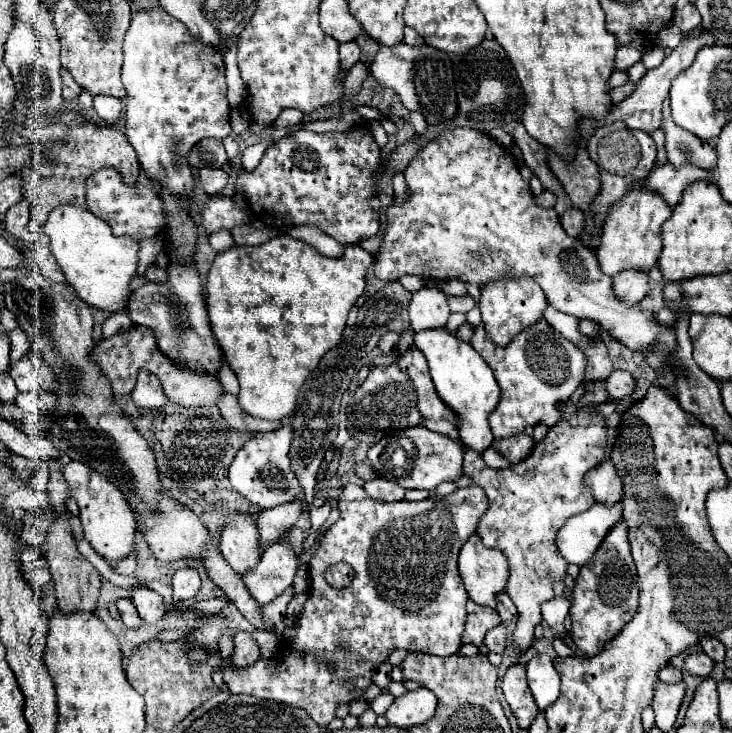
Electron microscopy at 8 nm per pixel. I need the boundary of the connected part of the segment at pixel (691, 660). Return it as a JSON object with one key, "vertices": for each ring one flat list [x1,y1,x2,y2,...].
{"vertices":[[704,651,700,653,692,653,686,657,684,661,684,667,692,673,692,675,698,675,698,677,708,677,712,673,716,663,712,663,712,659,708,659,708,655,704,655]]}

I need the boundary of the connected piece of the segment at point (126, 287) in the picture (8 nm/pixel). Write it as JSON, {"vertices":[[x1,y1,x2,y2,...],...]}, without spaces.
{"vertices":[[62,203,50,213,46,233,50,237,50,251,62,267,66,283,84,303,108,313,128,307,128,299,132,297,130,281,138,269,140,245,136,239,114,235,100,217,68,203]]}

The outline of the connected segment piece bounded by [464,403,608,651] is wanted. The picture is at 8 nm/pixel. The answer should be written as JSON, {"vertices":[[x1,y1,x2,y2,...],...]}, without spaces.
{"vertices":[[588,403,588,405,582,405,578,409,578,413,572,413,568,419,560,421,556,425,556,429,550,429,546,439,536,443,532,453,520,463,510,463,504,469,492,469,484,463,480,453,476,453,472,449,466,449,466,453,464,453,464,475,468,475,476,485,480,485,486,491,488,501,490,501,490,507,484,513,484,517,480,519,476,533,482,537,482,543,486,547,498,547,508,557,508,563,510,563,510,579,508,579,506,593,510,595,510,599,514,601,514,605,518,609,514,641,520,651,526,651,530,647,532,637,534,637,534,627,542,621,540,605,546,599,564,595,564,591,566,591,564,575,566,575,568,563,564,563,564,557,556,551,556,531,560,531,560,527,572,515,582,513,596,503,592,497,592,491,588,491,588,485,584,483,584,473,598,467,600,461,604,459,606,429,608,429,606,419,600,413,596,413,592,403]]}

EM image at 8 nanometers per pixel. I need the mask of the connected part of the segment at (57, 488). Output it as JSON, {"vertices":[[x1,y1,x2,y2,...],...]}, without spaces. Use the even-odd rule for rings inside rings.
{"vertices":[[58,459,50,461,50,481,48,481,48,495,52,505,56,507,56,515,48,533,48,543,46,543,46,559,48,559,48,567,52,573,52,581,54,581,54,591,56,591,56,611,62,613,70,613,70,611,96,611,96,601,100,595,100,575,98,571,78,553,74,537,72,537,72,529,68,523,68,513,66,511,66,499,68,499,68,485,62,479,62,463]]}

